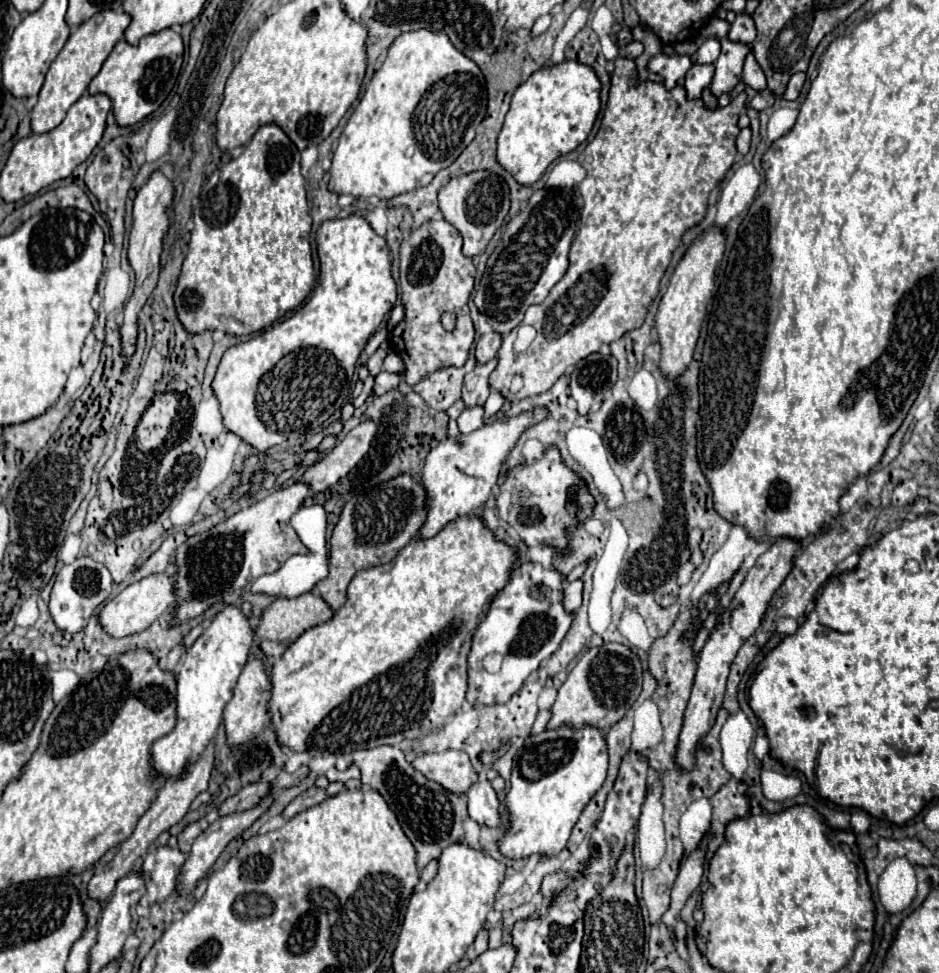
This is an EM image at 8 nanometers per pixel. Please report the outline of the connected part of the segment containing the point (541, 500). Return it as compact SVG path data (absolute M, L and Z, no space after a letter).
M548 448L544 456L532 464L522 464L510 470L500 490L498 514L516 530L526 546L546 542L560 548L560 544L564 544L564 528L568 528L568 524L576 524L576 520L588 518L594 508L594 498L586 484L562 462L556 448Z

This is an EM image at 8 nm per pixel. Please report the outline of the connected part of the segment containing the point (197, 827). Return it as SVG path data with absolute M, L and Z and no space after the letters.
M200 818L200 820L194 822L194 824L188 824L188 826L178 834L178 848L180 848L184 854L188 854L190 848L192 848L192 842L194 842L206 828L208 828L208 820L206 820L206 818Z

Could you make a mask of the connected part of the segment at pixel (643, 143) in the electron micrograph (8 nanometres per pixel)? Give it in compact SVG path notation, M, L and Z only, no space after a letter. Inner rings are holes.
M620 56L614 60L610 98L600 130L578 156L580 166L586 170L586 178L580 184L584 210L580 232L570 252L570 268L564 280L560 280L560 284L556 284L556 288L552 288L552 292L546 296L544 304L530 306L526 310L524 324L530 324L538 330L536 340L528 350L514 352L512 348L516 330L504 336L502 348L498 352L498 366L490 376L490 386L500 390L508 402L512 402L512 398L520 400L546 392L570 366L592 352L598 352L602 344L610 344L640 326L648 306L654 300L654 294L658 294L658 284L670 266L674 250L682 244L684 234L704 220L710 192L720 180L724 180L738 154L738 114L746 106L747 94L740 92L726 108L718 106L716 110L706 108L702 98L686 100L684 112L682 98L688 98L684 86L666 90L660 82L640 82L634 60ZM514 374L522 374L524 378L524 386L516 394L510 392Z

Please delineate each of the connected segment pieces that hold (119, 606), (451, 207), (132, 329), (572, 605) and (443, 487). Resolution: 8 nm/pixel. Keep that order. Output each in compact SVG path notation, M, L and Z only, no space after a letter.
M152 574L152 576L146 576L140 582L130 584L128 588L124 588L116 598L112 598L104 606L104 610L100 614L100 624L114 638L122 638L122 636L130 636L130 634L142 632L156 618L160 618L168 608L172 608L176 604L174 590L176 590L174 576L168 576L168 574Z
M470 172L468 176L452 178L438 192L438 202L444 218L460 230L464 238L464 256L478 256L486 250L494 232L502 226L508 214L508 186L498 174L492 172Z
M156 170L148 178L148 182L136 192L134 198L134 222L132 222L132 232L130 232L130 248L128 248L128 260L134 268L136 280L134 280L134 292L132 298L128 300L124 308L124 322L120 326L120 336L122 336L122 356L130 358L136 352L136 340L138 340L138 312L146 304L148 296L156 288L158 282L158 272L160 272L160 254L164 246L164 238L168 234L168 208L174 198L174 184L172 180L162 172Z
M574 580L570 582L570 586L564 588L564 606L572 614L582 606L582 588L584 588L582 580Z
M536 406L532 410L520 412L518 416L510 416L510 418L500 416L496 422L484 424L482 428L470 434L448 436L436 448L432 448L430 454L426 456L426 466L422 474L422 484L424 488L428 488L430 510L428 510L428 524L424 524L420 534L424 538L436 536L456 516L464 516L480 508L490 496L492 488L498 484L500 470L508 462L508 456L518 444L522 432L540 424L548 416L550 416L548 408Z

